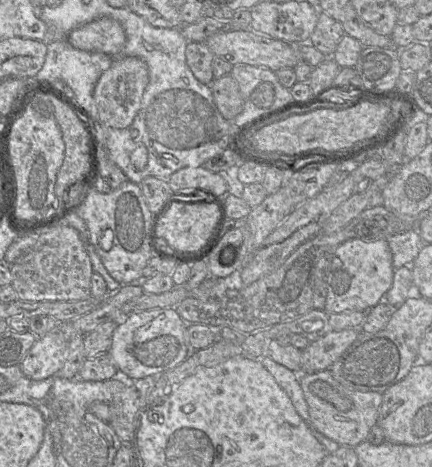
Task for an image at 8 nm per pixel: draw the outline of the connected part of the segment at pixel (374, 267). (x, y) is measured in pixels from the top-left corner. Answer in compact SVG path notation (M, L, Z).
M349 239L336 249L327 277L327 296L324 310L369 312L381 302L393 282L392 252L386 239L364 241Z

